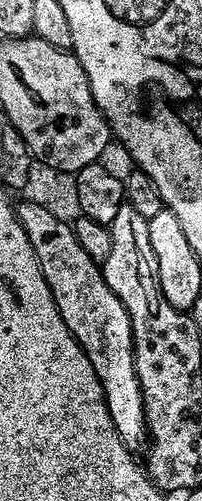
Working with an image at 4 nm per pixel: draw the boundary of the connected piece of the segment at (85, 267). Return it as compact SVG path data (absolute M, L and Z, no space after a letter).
M27 199L17 202L16 212L20 227L24 227L24 235L28 235L28 243L32 243L32 251L36 251L40 271L44 271L44 279L52 291L60 319L64 319L76 343L80 343L88 355L88 363L92 363L92 371L96 371L100 379L100 387L108 403L108 415L112 415L112 423L120 439L131 451L141 450L148 441L146 416L140 379L136 379L132 323L124 303L112 295L112 287L108 287L100 265L80 247L71 222L58 219L45 207Z

